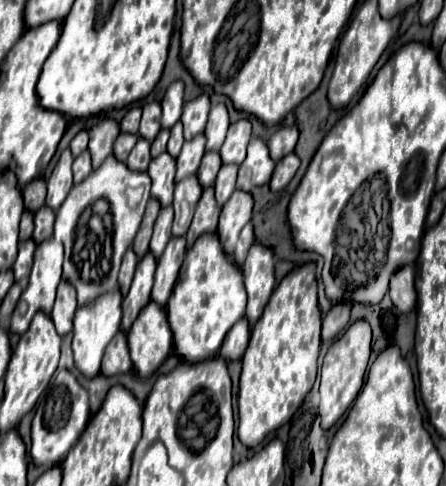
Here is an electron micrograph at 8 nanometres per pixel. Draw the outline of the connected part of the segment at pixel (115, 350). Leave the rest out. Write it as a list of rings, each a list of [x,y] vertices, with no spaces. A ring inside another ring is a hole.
[[[118,332],[106,348],[106,354],[102,360],[102,374],[104,376],[116,376],[116,374],[126,374],[130,370],[132,370],[132,360],[128,354],[126,334]]]

